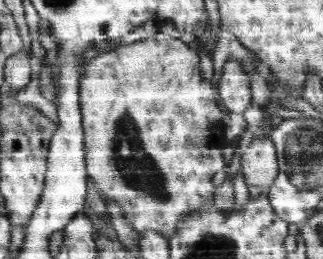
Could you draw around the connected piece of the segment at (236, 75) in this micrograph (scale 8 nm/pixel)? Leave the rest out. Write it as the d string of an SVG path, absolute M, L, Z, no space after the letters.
M227 61L219 83L219 97L230 112L243 113L250 105L250 79L237 61Z

